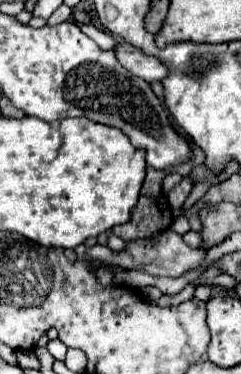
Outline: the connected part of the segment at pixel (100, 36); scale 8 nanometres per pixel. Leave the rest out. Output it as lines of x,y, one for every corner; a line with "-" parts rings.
78,25
78,27
82,27
82,31
84,31
88,37
92,37
102,49
116,49
116,47
118,47
116,39
114,39
110,33
102,31
102,29
94,27
94,25

